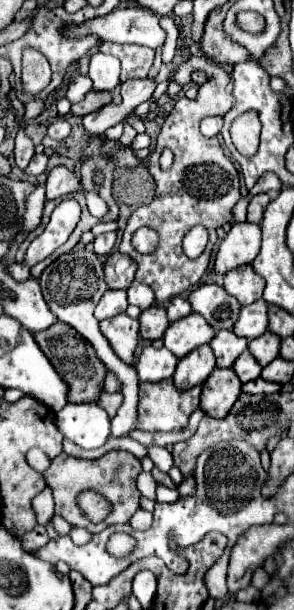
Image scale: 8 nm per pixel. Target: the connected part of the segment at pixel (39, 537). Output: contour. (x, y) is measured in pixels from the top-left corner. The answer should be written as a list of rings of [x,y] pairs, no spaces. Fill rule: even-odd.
[[[36,525],[34,531],[30,531],[28,535],[24,535],[22,545],[24,545],[24,551],[34,553],[34,551],[38,551],[42,545],[46,545],[48,541],[50,541],[50,537],[48,537],[48,533],[46,533],[46,527]]]

